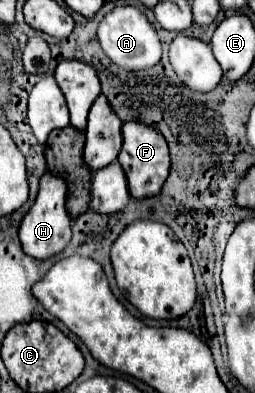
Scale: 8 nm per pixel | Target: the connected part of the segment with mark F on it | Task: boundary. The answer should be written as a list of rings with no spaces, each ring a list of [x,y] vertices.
[[[125,122],[119,164],[123,166],[123,172],[125,172],[127,184],[129,184],[129,192],[135,200],[157,196],[169,176],[169,148],[167,148],[165,138],[157,130],[145,126],[145,124]]]

